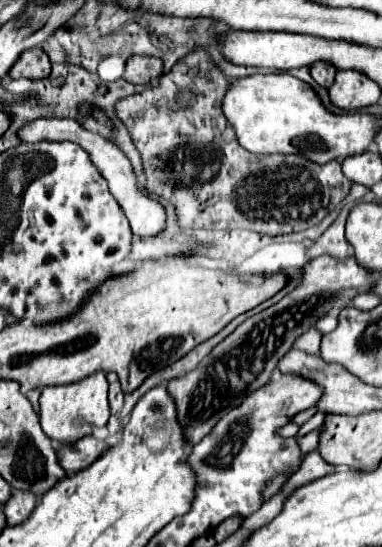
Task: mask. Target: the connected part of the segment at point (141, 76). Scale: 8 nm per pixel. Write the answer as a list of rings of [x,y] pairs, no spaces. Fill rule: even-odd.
[[[131,55],[127,59],[127,67],[123,79],[129,83],[151,83],[153,79],[163,75],[163,61],[153,55]]]

